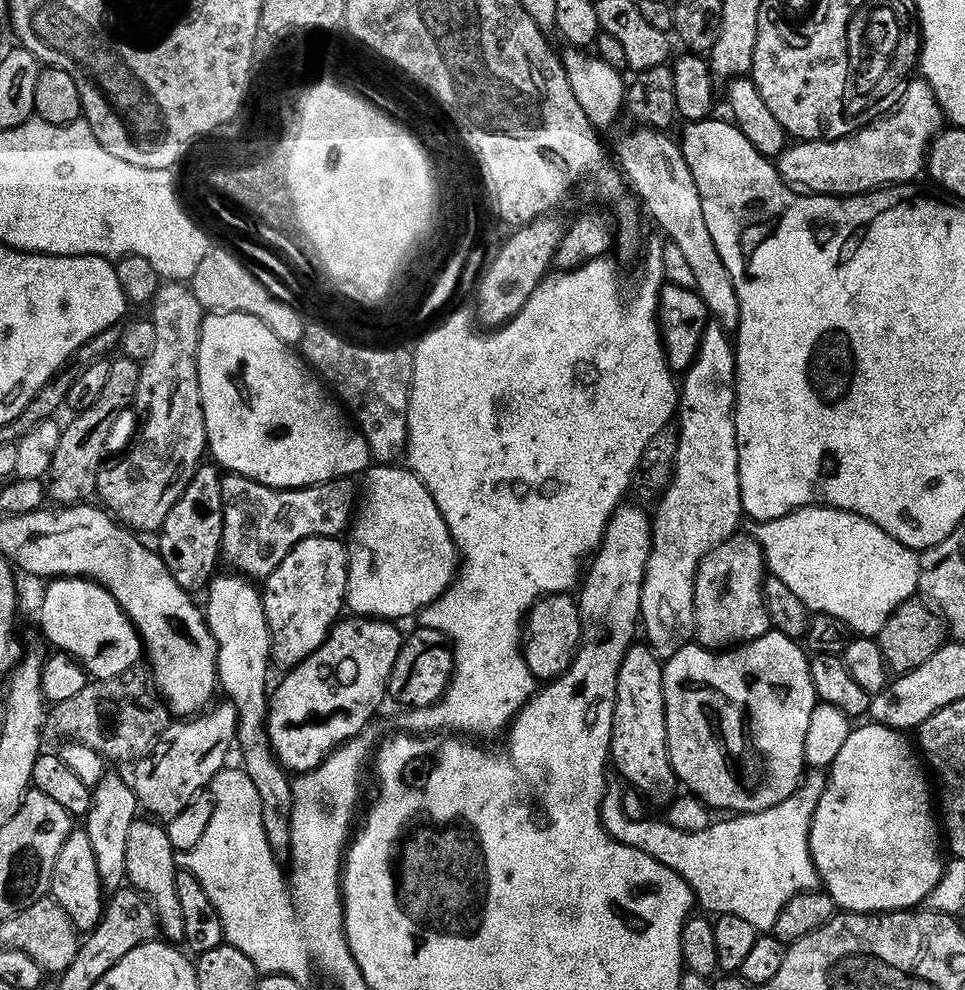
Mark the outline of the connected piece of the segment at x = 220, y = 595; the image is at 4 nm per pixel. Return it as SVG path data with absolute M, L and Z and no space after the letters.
M223 574L217 575L213 579L212 583L208 585L206 589L206 597L208 596L208 608L206 604L206 619L208 622L208 628L212 632L212 636L216 640L216 647L220 649L218 654L218 684L224 692L230 703L236 708L238 714L238 722L236 723L236 742L238 745L238 756L244 759L242 763L242 770L250 778L250 782L254 782L254 790L258 790L258 798L262 798L262 822L266 826L266 838L270 842L270 848L273 854L277 858L284 858L291 853L292 850L292 819L294 818L294 790L292 789L293 777L289 775L283 764L280 763L279 758L276 757L276 751L272 749L272 743L270 742L270 734L268 733L268 706L270 703L270 684L268 688L268 663L273 663L274 657L272 654L272 630L268 626L268 615L264 609L264 598L261 589L257 587L251 579L245 578L239 574L231 574L232 576L223 576Z

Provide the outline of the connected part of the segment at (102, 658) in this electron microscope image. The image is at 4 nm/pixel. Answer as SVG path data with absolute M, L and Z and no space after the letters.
M56 578L49 584L52 585L49 586L48 593L40 604L40 628L44 631L45 638L56 647L53 649L77 660L93 681L118 678L123 672L129 672L141 663L140 633L137 632L128 615L120 609L115 598L101 584L93 584L90 580L79 578Z

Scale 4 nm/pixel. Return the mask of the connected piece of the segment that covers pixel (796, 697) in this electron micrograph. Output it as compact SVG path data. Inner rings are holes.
M775 630L768 632L762 638L751 640L749 644L741 644L731 650L696 650L693 656L681 654L672 656L664 664L664 705L666 706L666 730L668 731L668 753L670 762L676 771L676 779L681 785L684 784L689 793L702 800L712 810L725 808L728 814L747 814L770 810L790 794L794 794L800 787L805 773L806 763L804 751L806 750L806 734L810 730L810 718L818 707L818 697L812 681L812 666L807 651L797 641L783 636Z

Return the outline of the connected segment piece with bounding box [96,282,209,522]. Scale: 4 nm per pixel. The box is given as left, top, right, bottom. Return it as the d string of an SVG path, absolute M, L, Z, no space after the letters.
M168 282L154 293L156 300L156 316L154 323L158 342L154 346L154 354L143 361L140 370L141 401L148 403L148 421L140 432L140 441L132 448L132 453L116 465L100 469L96 491L99 499L108 504L140 504L140 508L148 516L157 516L157 521L163 522L170 514L172 507L186 494L190 482L196 477L196 471L206 460L208 447L208 431L200 393L200 335L204 326L206 309L198 302L191 287L184 282Z

